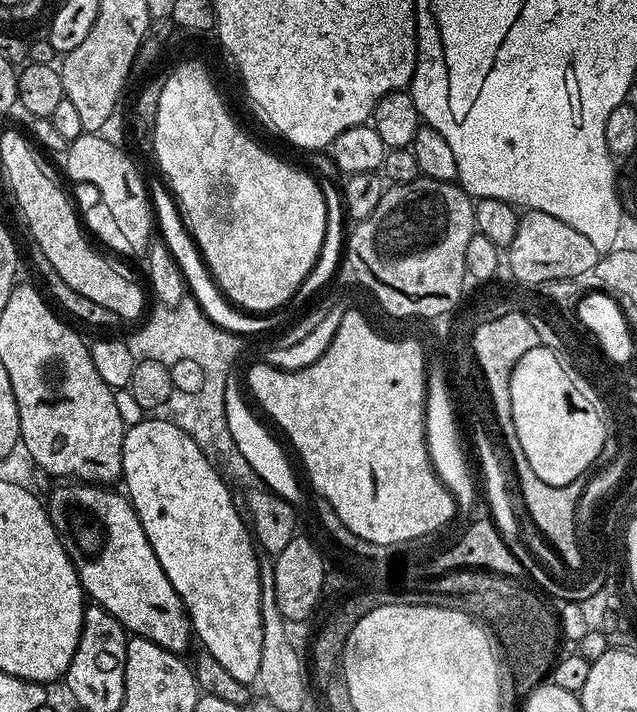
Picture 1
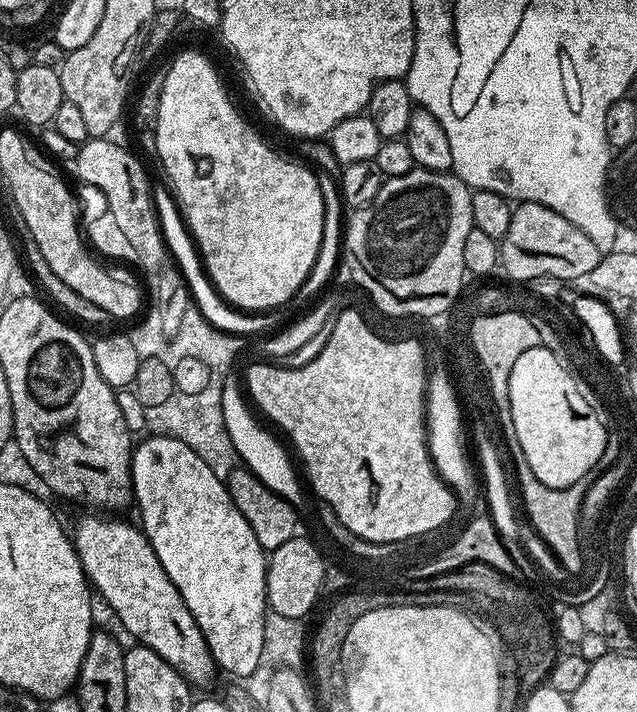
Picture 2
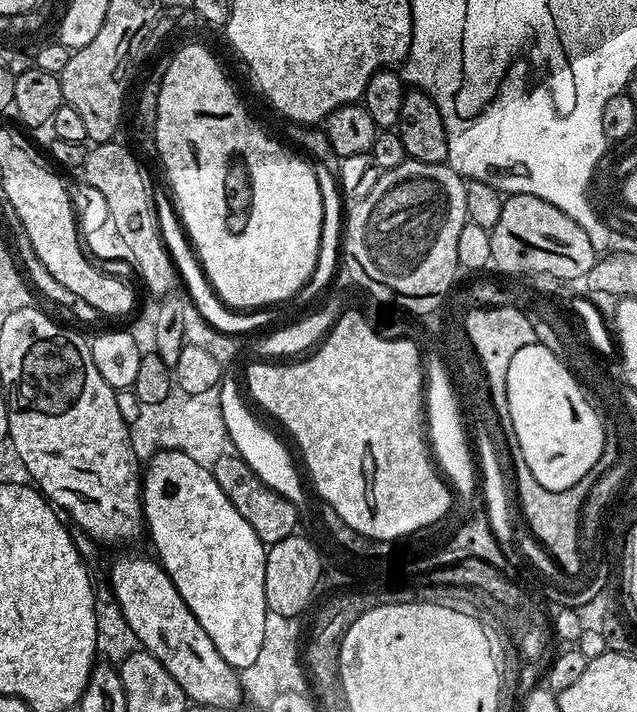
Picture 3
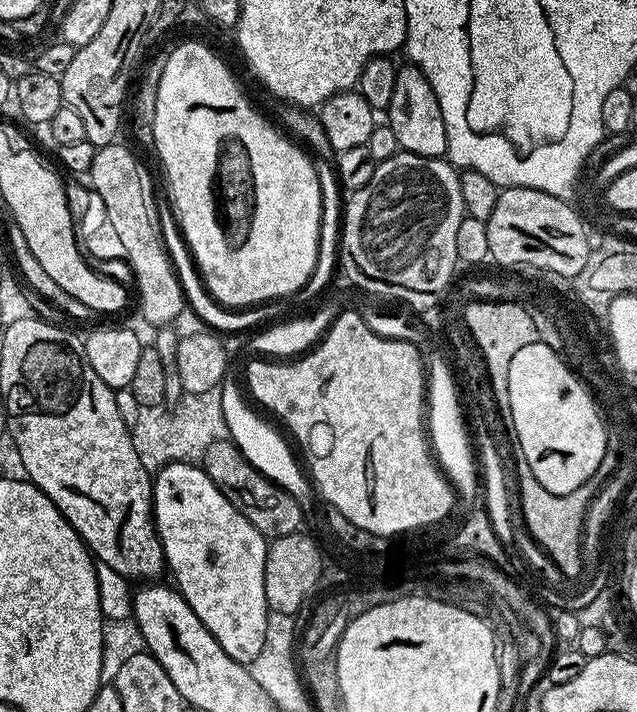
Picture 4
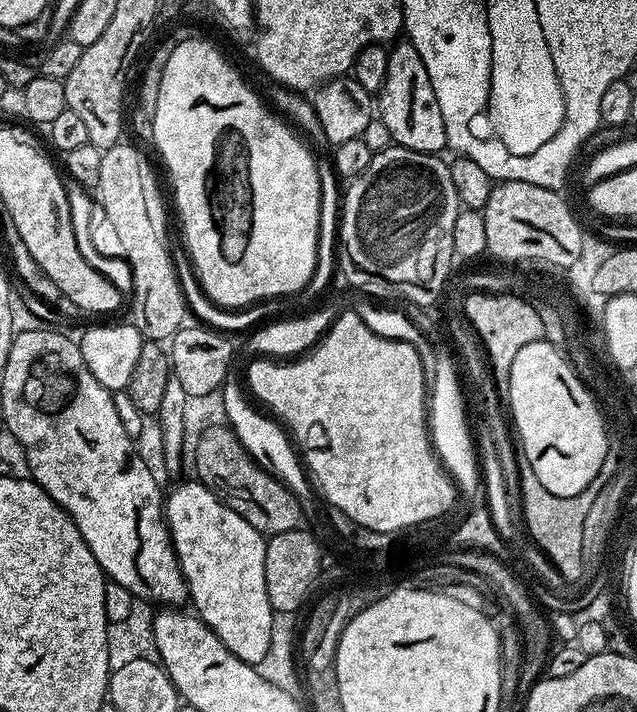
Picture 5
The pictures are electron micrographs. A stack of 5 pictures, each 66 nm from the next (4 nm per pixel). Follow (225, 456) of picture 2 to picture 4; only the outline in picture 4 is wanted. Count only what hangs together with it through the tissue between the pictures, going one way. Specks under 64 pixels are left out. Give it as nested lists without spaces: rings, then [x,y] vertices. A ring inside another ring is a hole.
[[[215,388],[202,394],[185,394],[171,410],[164,406],[138,410],[138,419],[131,424],[130,431],[134,450],[138,450],[138,462],[146,466],[149,474],[159,472],[165,464],[203,461],[206,450],[210,450],[212,443],[228,436],[220,391],[220,388]]]

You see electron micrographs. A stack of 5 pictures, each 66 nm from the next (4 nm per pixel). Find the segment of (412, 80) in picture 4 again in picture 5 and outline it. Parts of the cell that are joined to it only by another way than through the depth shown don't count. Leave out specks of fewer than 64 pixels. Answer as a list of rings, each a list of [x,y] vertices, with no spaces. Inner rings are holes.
[[[411,42],[400,43],[393,43],[388,53],[386,82],[382,82],[382,90],[378,94],[378,119],[386,122],[386,130],[390,130],[393,141],[399,147],[409,148],[415,152],[443,153],[448,148],[446,126],[442,122],[442,110],[438,110],[438,98],[434,98],[430,74],[426,74],[426,62],[422,62],[418,50]]]

